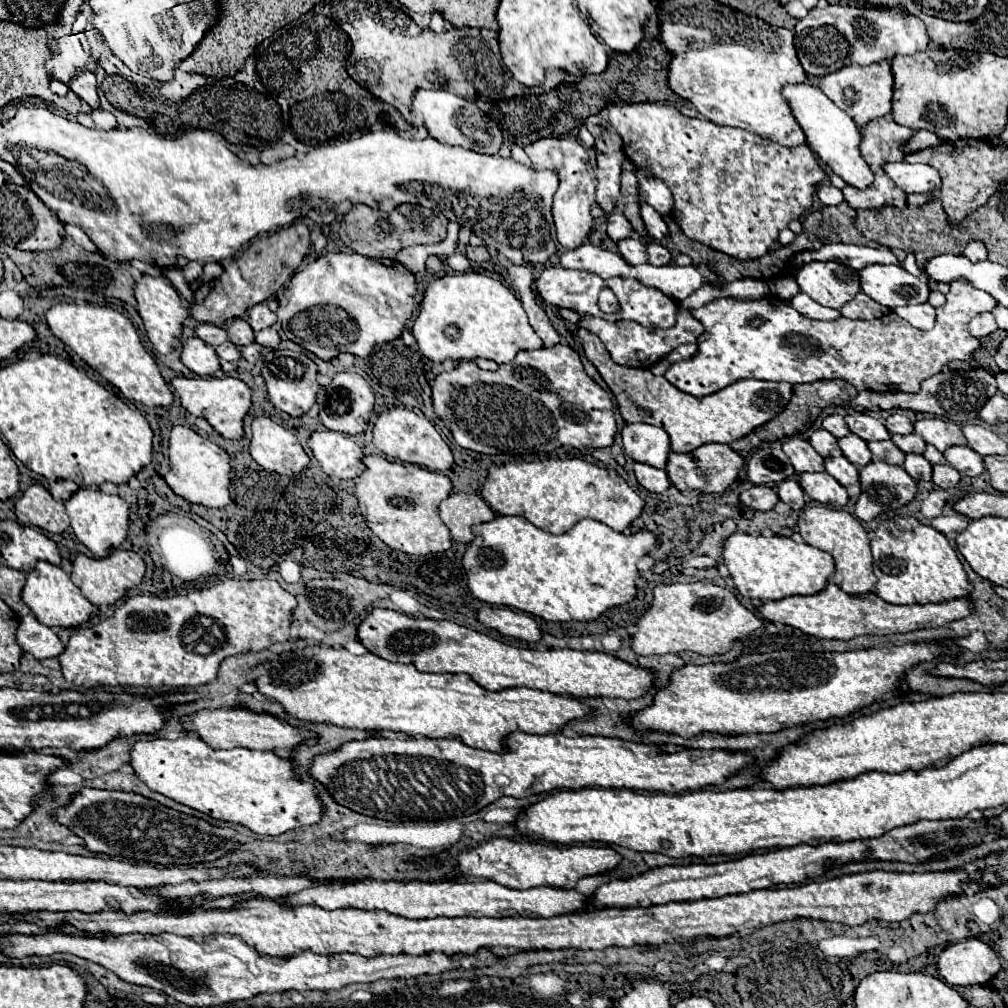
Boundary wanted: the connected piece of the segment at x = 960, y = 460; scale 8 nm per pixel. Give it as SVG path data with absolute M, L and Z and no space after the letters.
M966 445L948 447L948 451L944 451L944 457L960 475L978 477L984 471L982 457L976 451L972 451L970 447L966 447Z

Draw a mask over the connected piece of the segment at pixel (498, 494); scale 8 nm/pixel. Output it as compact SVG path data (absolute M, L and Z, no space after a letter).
M584 459L492 465L480 493L498 515L522 515L532 525L554 535L566 533L586 517L602 521L614 531L626 531L644 507L644 501L614 469L598 467Z

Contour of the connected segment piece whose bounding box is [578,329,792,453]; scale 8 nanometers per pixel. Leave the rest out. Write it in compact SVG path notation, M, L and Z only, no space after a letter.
M580 329L578 337L582 341L586 357L594 363L594 367L618 399L624 421L640 421L662 427L670 435L670 449L674 453L690 453L704 443L732 443L734 439L748 435L756 427L764 425L768 419L776 417L792 397L790 383L762 379L740 379L712 395L694 397L676 389L664 377L652 375L648 369L624 367L614 363L604 343L588 329Z

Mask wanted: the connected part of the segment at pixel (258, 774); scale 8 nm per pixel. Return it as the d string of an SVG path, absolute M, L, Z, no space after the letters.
M186 735L180 739L152 739L136 741L130 747L130 765L134 775L146 783L152 791L162 793L182 805L188 805L196 811L202 811L214 819L228 823L238 823L252 829L258 835L282 835L300 827L316 825L322 817L322 803L316 791L316 781L296 773L288 757L280 757L274 751L252 751L252 749L228 749L216 751L210 749L200 737Z

